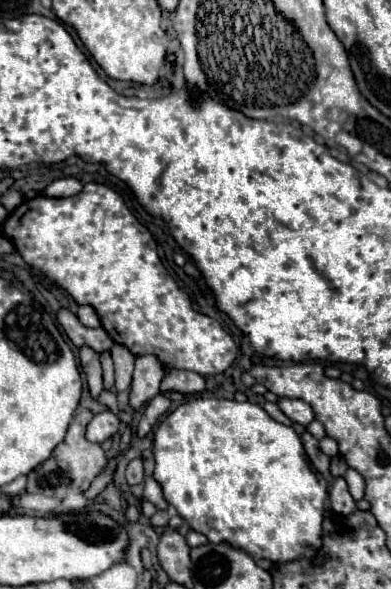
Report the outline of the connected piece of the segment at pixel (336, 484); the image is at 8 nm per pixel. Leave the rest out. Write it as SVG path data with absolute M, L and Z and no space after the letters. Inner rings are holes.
M337 477L333 481L333 487L329 491L329 501L331 501L333 511L339 513L339 515L343 515L343 517L347 517L347 515L351 515L351 513L357 511L357 503L353 501L351 493L347 491L347 483L345 483L343 477Z

